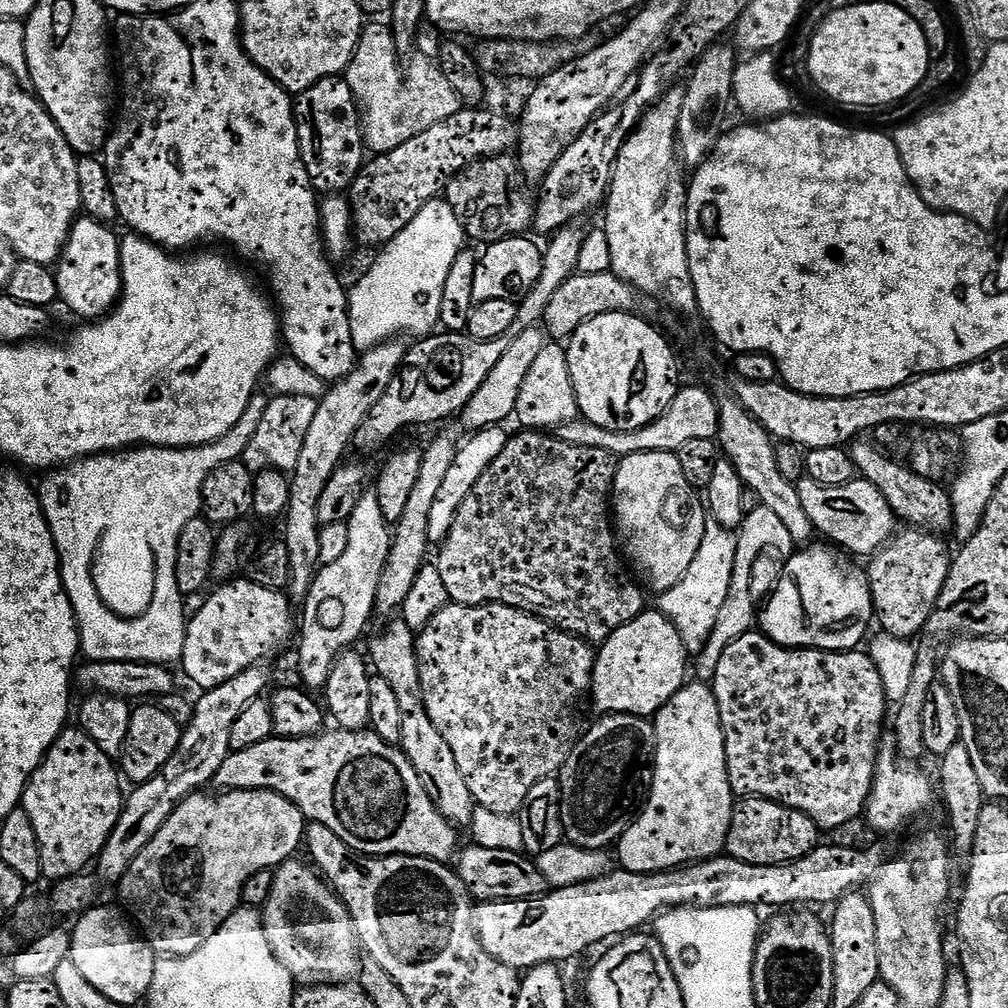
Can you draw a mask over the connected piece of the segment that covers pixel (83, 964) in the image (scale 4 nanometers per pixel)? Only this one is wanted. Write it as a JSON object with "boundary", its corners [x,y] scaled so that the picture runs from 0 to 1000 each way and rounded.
{"boundary":[[[92,899],[74,914],[75,921],[70,922],[69,951],[73,958],[77,958],[77,962],[81,962],[85,974],[89,974],[93,982],[105,986],[105,990],[109,990],[116,998],[135,996],[138,992],[140,995],[151,977],[157,945],[128,916],[122,904],[114,905],[111,901],[103,900]]]}

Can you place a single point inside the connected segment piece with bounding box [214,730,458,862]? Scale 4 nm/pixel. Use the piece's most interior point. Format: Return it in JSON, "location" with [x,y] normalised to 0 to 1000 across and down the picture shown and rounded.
{"location":[364,785]}

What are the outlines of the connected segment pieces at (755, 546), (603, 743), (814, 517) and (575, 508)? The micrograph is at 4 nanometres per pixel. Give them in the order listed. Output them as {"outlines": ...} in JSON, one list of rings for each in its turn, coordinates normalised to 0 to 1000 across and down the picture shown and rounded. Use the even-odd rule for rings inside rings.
{"outlines":[[[[755,502],[752,506],[741,509],[733,525],[730,528],[730,549],[728,550],[728,569],[724,577],[724,589],[720,589],[720,601],[716,601],[712,609],[712,617],[708,620],[708,629],[700,637],[695,647],[688,651],[688,671],[691,676],[705,677],[710,671],[712,657],[716,657],[716,649],[720,649],[720,641],[732,633],[736,633],[741,627],[747,626],[752,615],[752,597],[746,591],[744,585],[744,573],[748,569],[748,558],[752,554],[763,549],[766,544],[776,546],[787,541],[784,534],[784,526],[768,510],[768,506]]],[[[620,706],[599,708],[596,714],[572,733],[567,747],[554,767],[558,784],[558,819],[560,833],[571,841],[603,843],[618,829],[620,823],[630,815],[639,804],[647,784],[647,773],[651,763],[651,720],[638,710],[622,710]]],[[[801,474],[795,476],[790,485],[796,506],[800,506],[800,514],[804,514],[813,531],[814,528],[819,535],[826,536],[830,545],[838,544],[849,552],[861,554],[878,543],[890,527],[889,509],[870,484],[863,482],[863,478],[850,474],[835,482],[815,482]]],[[[520,427],[517,433],[509,432],[503,442],[486,458],[486,462],[474,474],[474,478],[466,486],[466,490],[458,498],[454,510],[444,527],[444,533],[436,541],[431,559],[435,569],[438,569],[438,577],[444,586],[444,593],[450,599],[501,599],[507,603],[513,603],[532,611],[535,615],[541,615],[559,627],[566,627],[568,631],[582,635],[588,641],[594,641],[609,629],[621,617],[633,613],[641,605],[639,599],[640,584],[629,574],[628,568],[621,563],[616,549],[613,547],[613,536],[609,531],[609,520],[605,515],[605,493],[607,479],[611,473],[612,453],[601,446],[593,446],[585,442],[569,442],[558,438],[551,432],[537,431],[532,427]]]]}

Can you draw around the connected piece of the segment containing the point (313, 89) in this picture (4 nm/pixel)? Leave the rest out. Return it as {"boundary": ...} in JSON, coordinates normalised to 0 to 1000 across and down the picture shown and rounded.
{"boundary":[[[324,75],[322,79],[315,80],[312,85],[308,85],[303,91],[299,91],[293,96],[292,110],[300,161],[304,165],[306,176],[310,179],[311,188],[316,188],[318,191],[321,189],[321,192],[337,192],[348,188],[349,182],[353,180],[358,167],[363,162],[363,154],[361,155],[363,135],[359,130],[359,112],[344,78],[337,75]]]}

